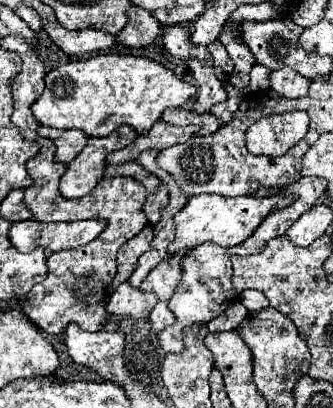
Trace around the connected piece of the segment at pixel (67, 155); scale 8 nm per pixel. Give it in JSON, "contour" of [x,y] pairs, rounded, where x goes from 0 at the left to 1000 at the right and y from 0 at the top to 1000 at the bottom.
{"contour":[[[117,309],[117,333],[135,333],[135,338],[153,338],[171,358],[171,397],[183,402],[207,402],[243,368],[249,358],[261,353],[261,333],[255,324],[231,319],[231,324],[165,324],[159,314],[141,314],[141,309]]]}

